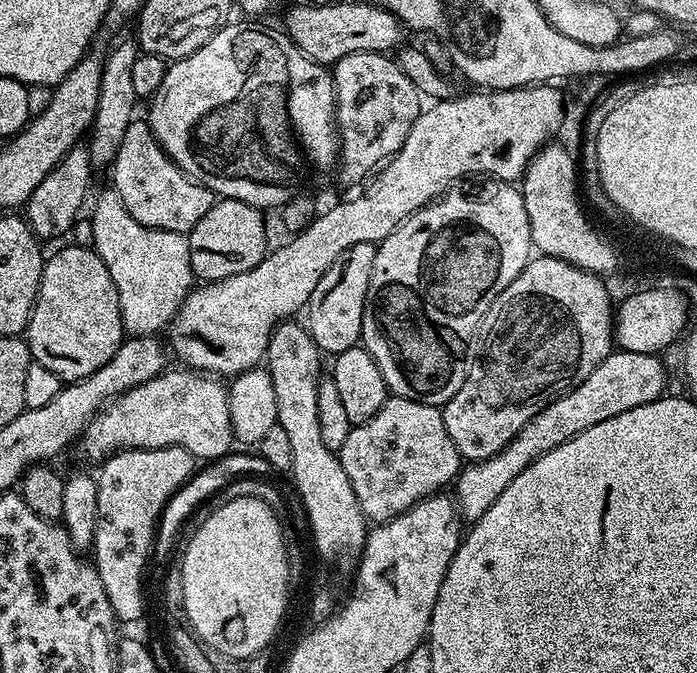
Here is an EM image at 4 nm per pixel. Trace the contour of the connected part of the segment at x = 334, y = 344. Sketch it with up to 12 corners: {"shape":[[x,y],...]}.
{"shape":[[376,245],[350,246],[308,299],[321,353],[362,340]]}

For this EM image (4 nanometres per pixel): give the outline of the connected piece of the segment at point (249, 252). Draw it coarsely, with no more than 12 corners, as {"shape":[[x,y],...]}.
{"shape":[[217,199],[186,236],[193,277],[258,266],[270,248],[261,209]]}

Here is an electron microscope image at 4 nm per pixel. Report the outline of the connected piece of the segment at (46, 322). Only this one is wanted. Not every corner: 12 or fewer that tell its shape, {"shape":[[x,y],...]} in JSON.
{"shape":[[91,247],[45,259],[26,339],[75,382],[126,339],[119,294]]}

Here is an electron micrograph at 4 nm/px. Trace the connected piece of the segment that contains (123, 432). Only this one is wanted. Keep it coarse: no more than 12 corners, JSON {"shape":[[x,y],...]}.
{"shape":[[165,370],[113,396],[81,454],[185,448],[200,462],[234,445],[227,387]]}

